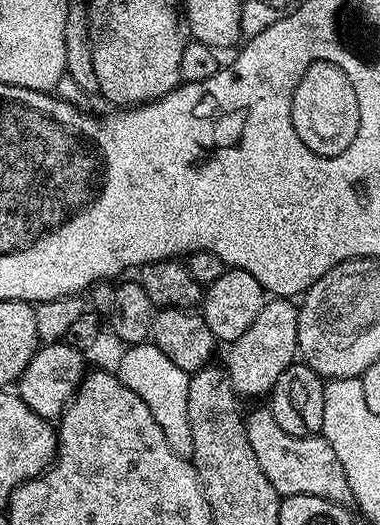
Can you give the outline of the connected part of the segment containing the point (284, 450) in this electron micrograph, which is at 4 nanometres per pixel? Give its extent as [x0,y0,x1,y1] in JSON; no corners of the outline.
[244,405,352,507]

